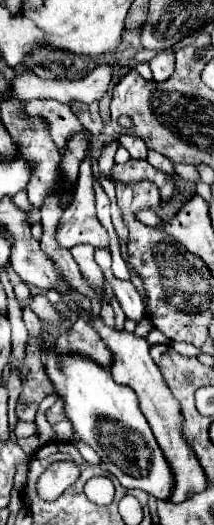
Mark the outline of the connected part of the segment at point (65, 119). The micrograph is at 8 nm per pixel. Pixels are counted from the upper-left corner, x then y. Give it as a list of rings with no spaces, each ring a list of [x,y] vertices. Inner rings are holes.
[[[53,98],[23,100],[23,110],[25,116],[45,116],[47,120],[51,120],[51,138],[57,148],[63,148],[63,140],[67,140],[71,132],[83,128],[69,110],[69,106],[63,106]]]

